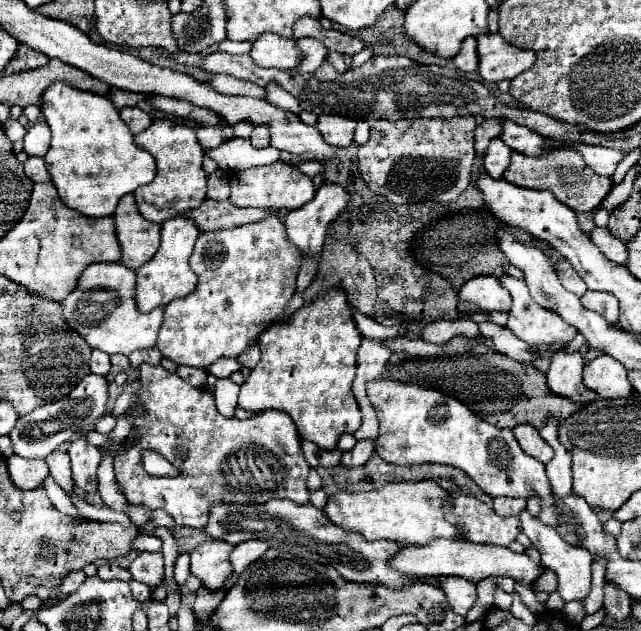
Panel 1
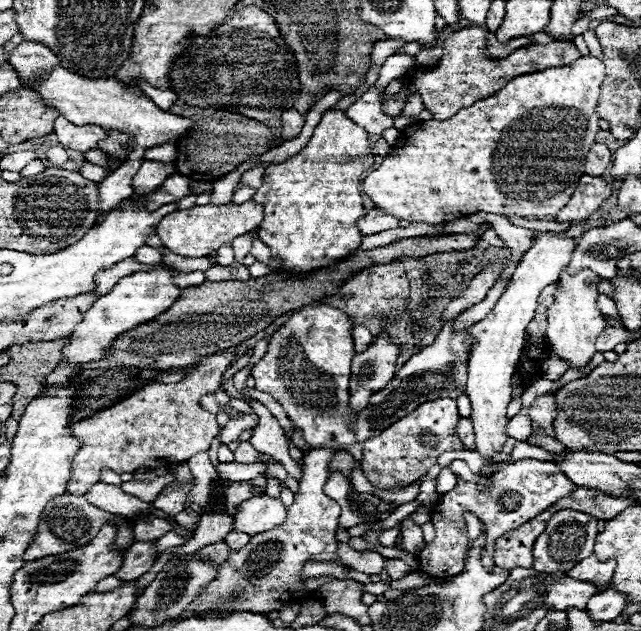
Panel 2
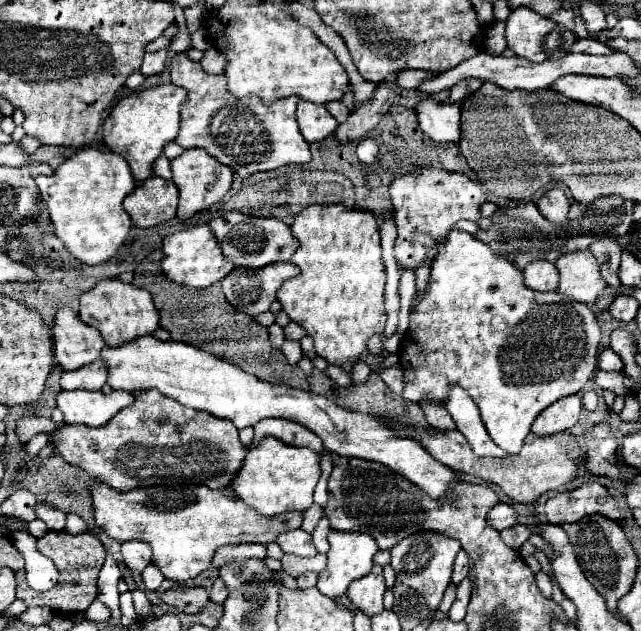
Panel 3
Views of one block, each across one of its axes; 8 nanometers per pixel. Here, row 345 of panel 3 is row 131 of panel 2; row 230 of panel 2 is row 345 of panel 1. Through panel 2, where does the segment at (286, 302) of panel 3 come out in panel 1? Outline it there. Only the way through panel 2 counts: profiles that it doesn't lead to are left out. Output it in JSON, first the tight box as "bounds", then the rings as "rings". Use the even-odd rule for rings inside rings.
{"bounds":[238,290,362,450],"rings":[[[330,290],[322,294],[322,298],[304,306],[302,312],[294,314],[286,324],[274,324],[260,334],[258,348],[262,352],[262,358],[250,372],[248,380],[242,384],[238,406],[248,412],[264,412],[270,408],[282,410],[294,420],[300,440],[314,442],[322,450],[334,450],[342,434],[354,434],[362,424],[360,408],[352,394],[352,380],[356,376],[356,352],[360,342],[362,336],[352,320],[352,310],[348,306],[346,294],[342,290]]]}

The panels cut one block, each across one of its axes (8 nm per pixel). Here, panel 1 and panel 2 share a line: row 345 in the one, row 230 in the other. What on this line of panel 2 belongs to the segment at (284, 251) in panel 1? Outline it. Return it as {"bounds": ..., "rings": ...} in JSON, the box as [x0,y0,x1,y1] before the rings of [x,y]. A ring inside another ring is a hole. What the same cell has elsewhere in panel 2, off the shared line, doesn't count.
{"bounds":[156,200,264,258],"rings":[[[248,200],[244,204],[204,204],[204,206],[192,206],[188,210],[178,210],[172,214],[166,214],[160,224],[156,234],[160,236],[162,244],[178,254],[178,256],[186,256],[186,258],[200,258],[200,256],[208,256],[212,250],[218,250],[224,244],[232,244],[232,240],[236,236],[242,236],[250,230],[256,230],[258,224],[264,218],[264,208],[262,204]]]}

